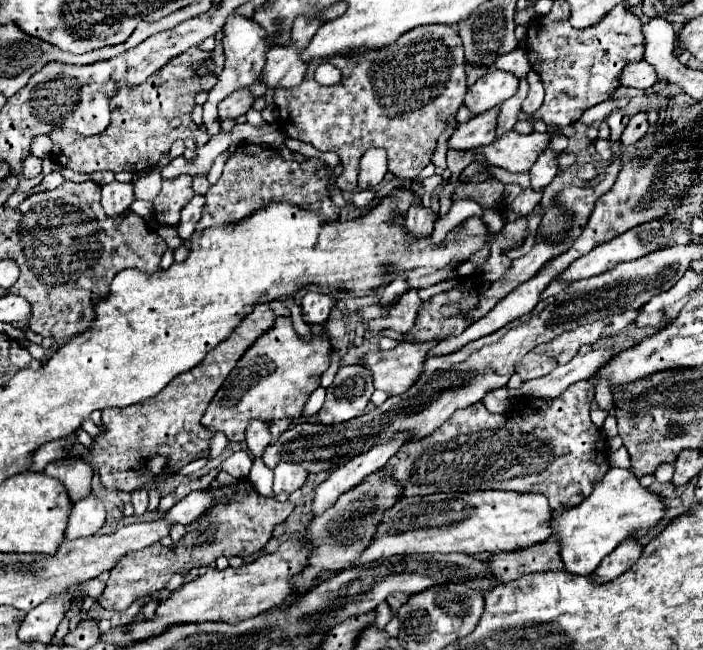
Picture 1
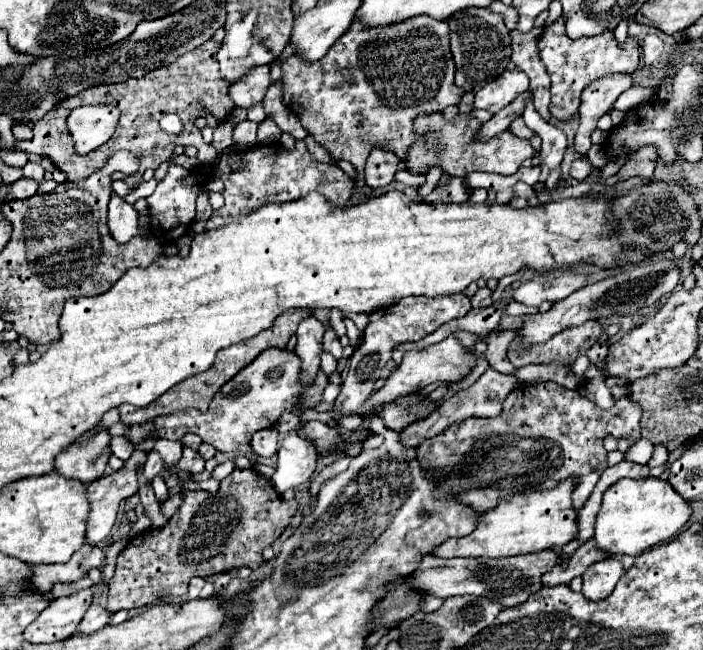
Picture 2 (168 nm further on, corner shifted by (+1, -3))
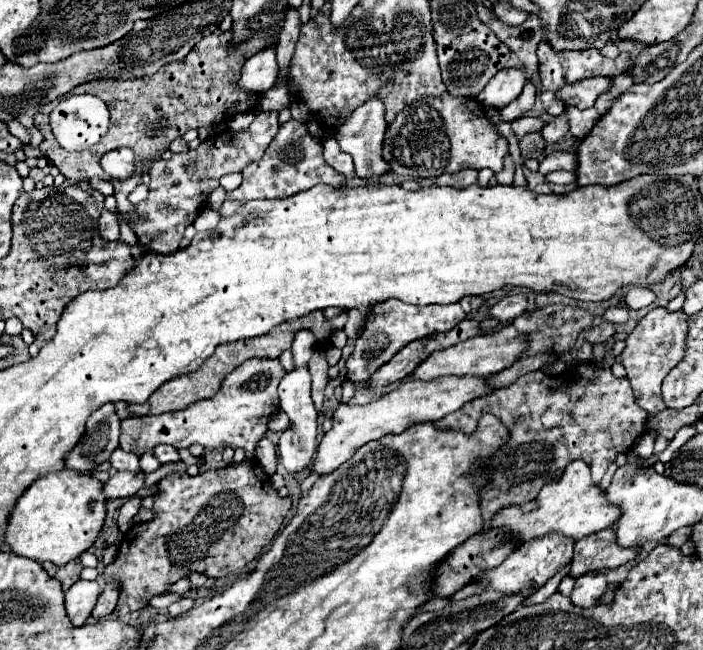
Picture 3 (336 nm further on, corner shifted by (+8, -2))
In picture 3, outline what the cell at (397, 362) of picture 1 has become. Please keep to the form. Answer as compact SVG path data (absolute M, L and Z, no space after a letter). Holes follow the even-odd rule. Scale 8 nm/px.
M512 325L502 327L502 329L496 329L494 333L484 335L484 337L482 337L482 335L470 337L470 339L466 339L466 341L462 341L462 343L452 345L452 347L434 351L428 359L424 359L424 361L414 369L414 373L410 375L410 379L432 381L432 379L442 377L442 375L488 377L488 375L492 375L492 373L498 373L498 371L510 367L510 365L516 361L516 355L522 353L522 343L524 343L524 341L526 341L526 337L520 335Z

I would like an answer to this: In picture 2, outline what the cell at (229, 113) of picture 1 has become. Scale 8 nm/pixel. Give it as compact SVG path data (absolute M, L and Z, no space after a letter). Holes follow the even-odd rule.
M257 66L257 70L249 70L249 74L241 78L241 82L231 84L229 96L233 98L235 106L251 108L265 98L269 86L271 86L269 66Z

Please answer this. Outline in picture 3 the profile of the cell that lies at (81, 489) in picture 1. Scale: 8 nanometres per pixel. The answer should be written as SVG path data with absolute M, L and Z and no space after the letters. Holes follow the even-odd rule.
M106 403L88 417L86 433L66 455L64 465L80 473L92 473L100 463L110 459L110 453L118 447L118 435L120 419L114 405Z

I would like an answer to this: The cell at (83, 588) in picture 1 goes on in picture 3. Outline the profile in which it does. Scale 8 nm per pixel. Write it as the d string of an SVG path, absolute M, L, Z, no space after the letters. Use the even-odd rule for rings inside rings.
M50 561L42 563L42 567L46 569L46 573L54 579L58 579L62 583L62 591L68 591L72 583L76 583L80 579L80 571L82 571L82 565L78 565L78 561L70 561L66 565L54 565Z

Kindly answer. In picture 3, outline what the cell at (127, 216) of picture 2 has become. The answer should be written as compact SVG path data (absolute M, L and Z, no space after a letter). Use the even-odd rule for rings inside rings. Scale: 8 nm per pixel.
M104 209L102 215L100 215L100 235L106 239L106 241L118 241L120 239L120 213L114 209L114 211L108 211Z

